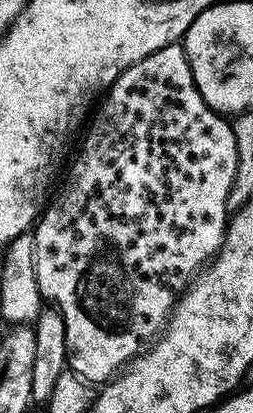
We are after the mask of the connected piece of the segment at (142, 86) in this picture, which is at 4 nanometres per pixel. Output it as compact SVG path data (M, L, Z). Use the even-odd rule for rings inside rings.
M180 42L167 45L148 55L143 61L131 65L124 71L96 108L97 116L88 124L84 132L85 140L77 151L77 156L68 164L55 194L46 202L41 218L32 228L35 245L35 277L39 281L42 300L48 301L61 312L66 325L67 367L79 378L92 385L104 385L114 378L126 365L133 362L146 347L150 346L161 334L173 306L181 298L181 292L193 282L195 276L212 260L225 239L225 228L231 218L227 209L227 193L231 193L231 181L235 181L237 150L233 124L226 116L211 110L207 101L199 93L193 80L191 65L185 56L185 48ZM109 151L117 159L109 159Z

